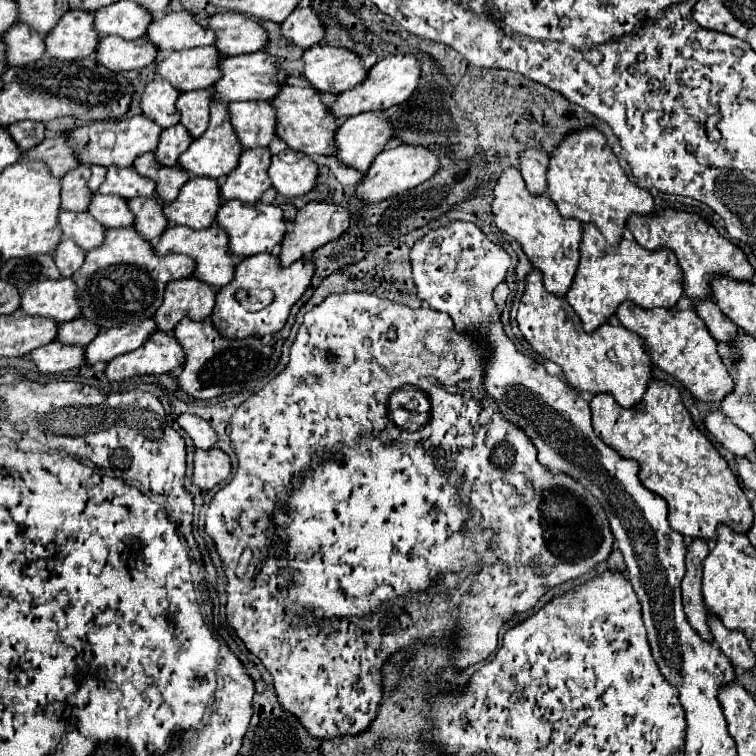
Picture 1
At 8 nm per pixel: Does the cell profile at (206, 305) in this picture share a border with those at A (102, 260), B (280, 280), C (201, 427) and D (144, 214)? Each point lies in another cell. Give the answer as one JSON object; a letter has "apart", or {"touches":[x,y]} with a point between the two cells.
{"A":{"touches":[164,290]},"B":{"touches":[214,304]},"C":"apart","D":"apart"}

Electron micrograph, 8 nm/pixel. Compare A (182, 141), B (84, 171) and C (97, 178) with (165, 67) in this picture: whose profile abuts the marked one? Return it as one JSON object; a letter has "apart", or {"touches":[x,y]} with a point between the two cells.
{"A":"apart","B":"apart","C":"apart"}

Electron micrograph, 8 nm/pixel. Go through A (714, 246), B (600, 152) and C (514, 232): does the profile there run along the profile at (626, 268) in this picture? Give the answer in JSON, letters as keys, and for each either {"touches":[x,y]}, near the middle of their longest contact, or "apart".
{"A":{"touches":[665,250]},"B":{"touches":[604,235]},"C":{"touches":[578,262]}}

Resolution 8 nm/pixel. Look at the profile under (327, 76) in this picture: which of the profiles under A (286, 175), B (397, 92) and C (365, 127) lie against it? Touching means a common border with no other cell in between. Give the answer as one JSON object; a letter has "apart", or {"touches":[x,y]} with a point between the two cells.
{"A":"apart","B":{"touches":[355,85]},"C":"apart"}

